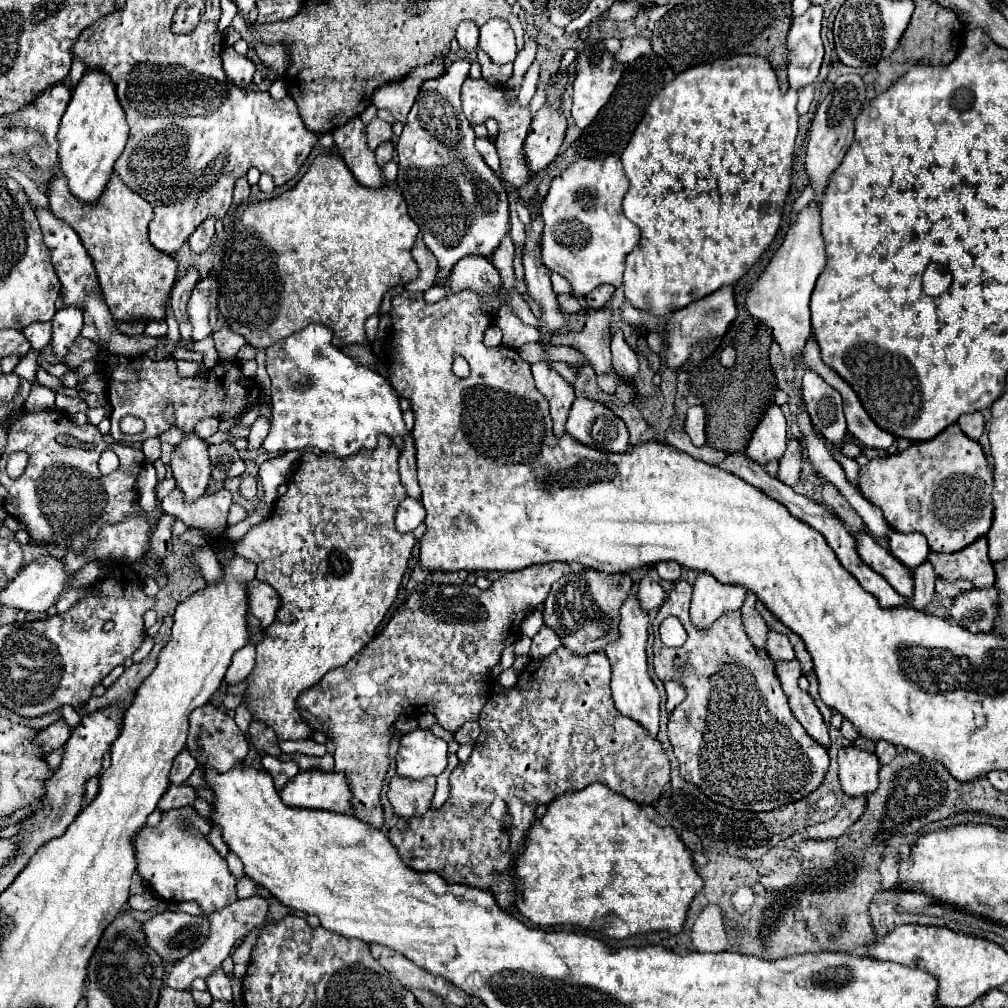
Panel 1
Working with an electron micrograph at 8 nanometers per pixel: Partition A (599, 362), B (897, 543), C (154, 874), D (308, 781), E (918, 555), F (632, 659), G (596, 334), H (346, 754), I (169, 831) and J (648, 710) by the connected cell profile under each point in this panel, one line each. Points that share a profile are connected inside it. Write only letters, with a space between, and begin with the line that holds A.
A G
B E
C I
D
F J
H

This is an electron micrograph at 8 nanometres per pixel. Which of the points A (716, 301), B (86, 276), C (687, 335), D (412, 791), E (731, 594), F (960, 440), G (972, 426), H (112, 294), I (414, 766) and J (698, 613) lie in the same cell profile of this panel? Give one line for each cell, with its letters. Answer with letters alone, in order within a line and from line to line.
A C
B
D
E J
F
G
H
I

